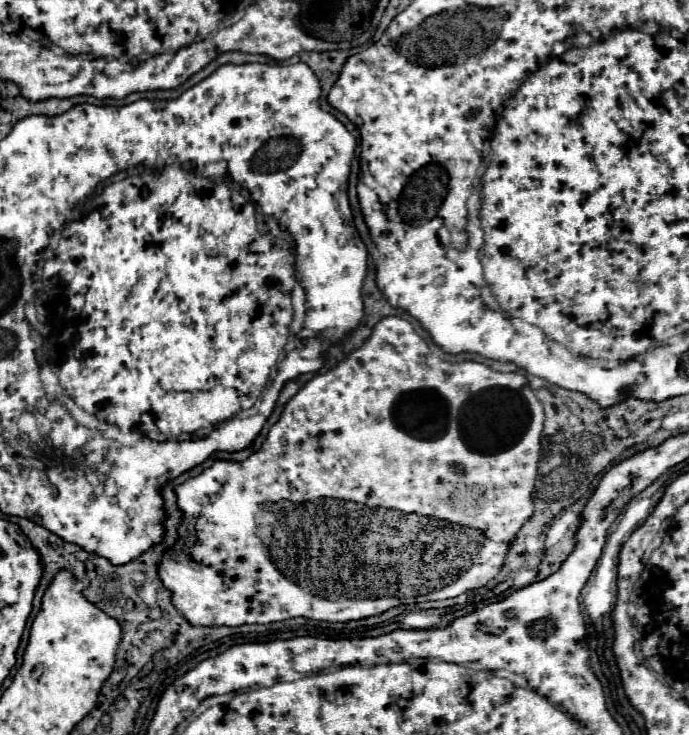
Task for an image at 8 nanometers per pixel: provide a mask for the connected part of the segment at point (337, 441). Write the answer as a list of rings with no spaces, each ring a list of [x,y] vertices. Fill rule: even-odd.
[[[386,316],[382,318],[374,330],[372,330],[372,342],[366,342],[362,348],[358,348],[354,354],[348,356],[348,360],[344,360],[342,364],[338,364],[336,368],[328,370],[326,374],[320,374],[320,376],[314,376],[304,388],[298,390],[298,394],[286,404],[280,420],[270,428],[262,448],[252,454],[248,460],[244,462],[214,462],[212,468],[206,468],[200,476],[196,478],[190,478],[186,480],[184,484],[180,484],[176,488],[176,496],[178,496],[178,506],[182,508],[184,512],[184,522],[180,526],[180,544],[182,546],[188,546],[188,552],[190,552],[190,566],[180,566],[176,562],[176,566],[172,566],[172,554],[164,556],[162,562],[160,562],[160,578],[162,578],[162,584],[164,588],[168,588],[172,592],[172,604],[184,614],[184,618],[190,622],[190,624],[196,624],[196,626],[242,626],[242,624],[268,624],[268,622],[278,622],[278,620],[286,620],[286,618],[296,618],[296,616],[304,616],[304,618],[312,618],[312,620],[324,620],[324,622],[348,622],[348,620],[360,620],[360,618],[368,618],[368,616],[376,616],[376,614],[382,614],[386,612],[388,608],[394,608],[394,606],[400,606],[400,604],[416,604],[416,602],[424,602],[424,598],[436,598],[436,600],[444,600],[444,598],[456,598],[460,596],[462,592],[466,590],[474,590],[474,588],[480,588],[480,586],[486,586],[502,568],[502,562],[504,562],[504,556],[506,556],[506,550],[508,550],[508,544],[514,540],[516,532],[520,530],[520,526],[532,516],[534,512],[534,506],[532,506],[532,490],[534,490],[534,480],[536,480],[536,468],[538,468],[538,458],[540,458],[540,436],[542,436],[542,422],[544,422],[544,410],[542,410],[542,404],[538,402],[536,394],[530,390],[526,378],[518,372],[510,372],[510,374],[504,374],[504,372],[494,372],[490,370],[488,366],[484,364],[478,364],[478,362],[444,362],[444,360],[438,360],[436,356],[430,354],[426,342],[414,332],[412,324],[404,318],[396,318],[396,316]],[[374,506],[382,506],[382,508],[394,508],[394,510],[372,510],[372,514],[368,514],[370,508]]]

